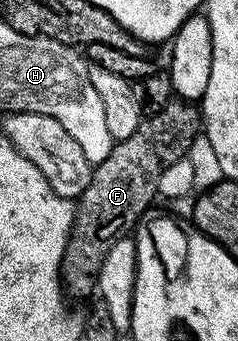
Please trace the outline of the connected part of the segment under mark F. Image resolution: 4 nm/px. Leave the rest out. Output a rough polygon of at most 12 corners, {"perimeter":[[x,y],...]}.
{"perimeter":[[172,98],[112,143],[77,197],[61,283],[96,291],[112,244],[134,233],[162,172],[198,136]]}

